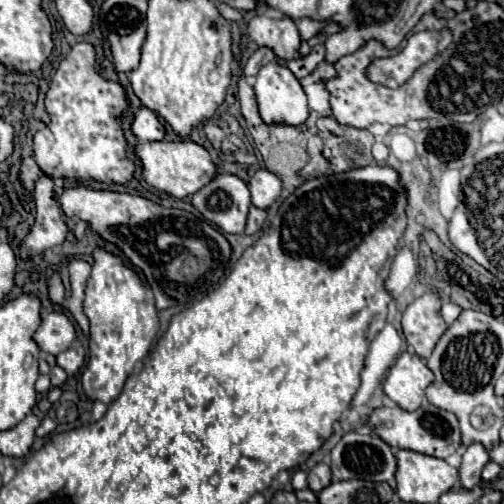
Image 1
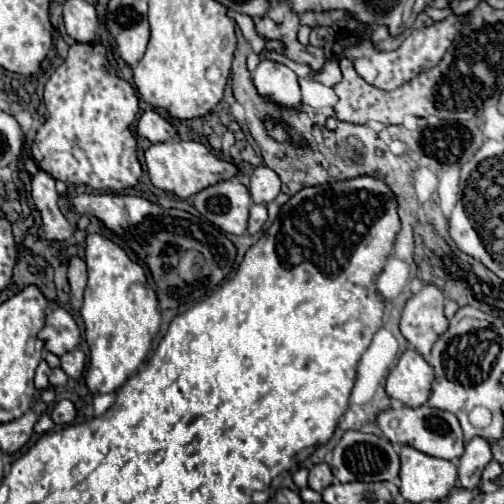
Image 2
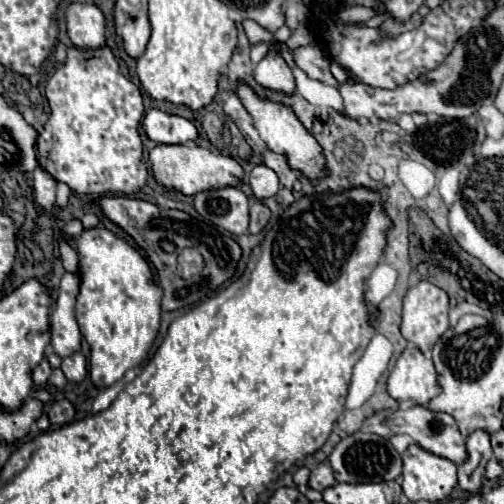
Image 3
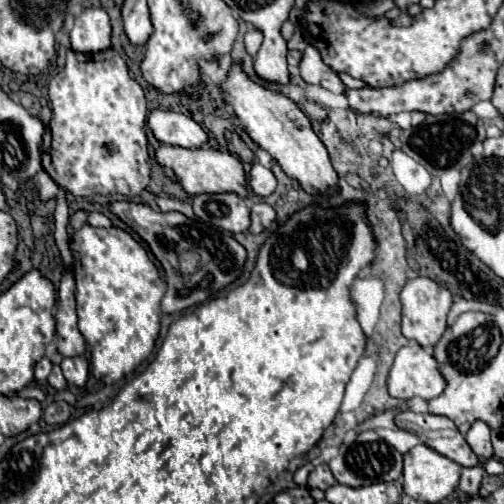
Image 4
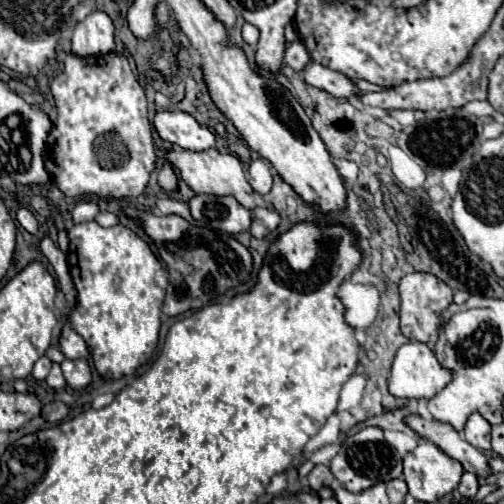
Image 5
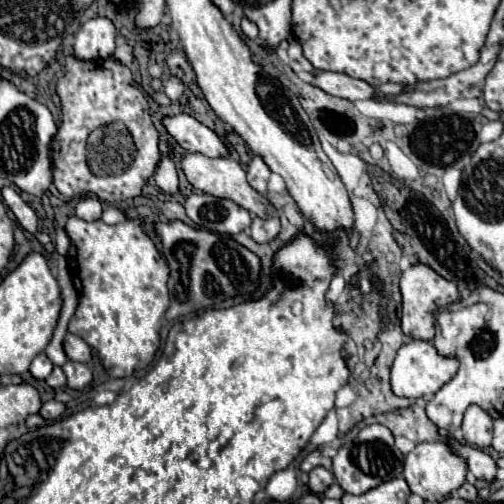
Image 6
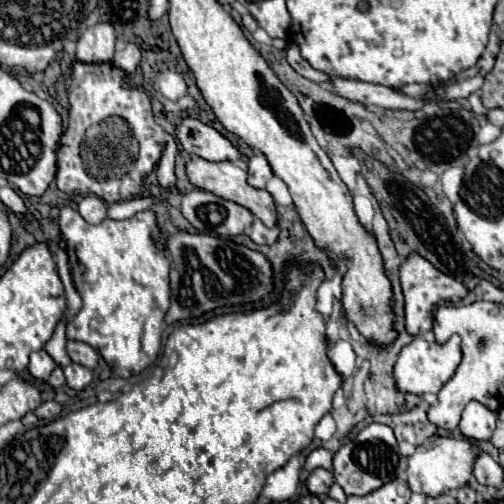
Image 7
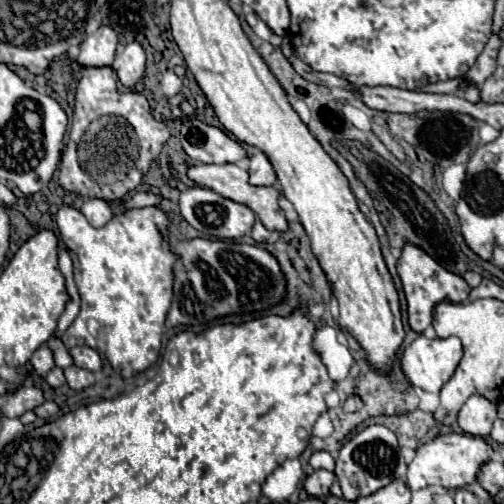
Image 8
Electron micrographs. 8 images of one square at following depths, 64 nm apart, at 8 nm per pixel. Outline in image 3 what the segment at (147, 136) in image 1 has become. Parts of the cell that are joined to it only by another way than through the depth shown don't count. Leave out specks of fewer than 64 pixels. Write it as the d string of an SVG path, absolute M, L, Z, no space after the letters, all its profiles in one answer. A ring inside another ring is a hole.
M160 110L146 112L142 120L142 130L150 140L162 142L162 144L186 144L198 138L196 126L190 120L182 116L172 116Z

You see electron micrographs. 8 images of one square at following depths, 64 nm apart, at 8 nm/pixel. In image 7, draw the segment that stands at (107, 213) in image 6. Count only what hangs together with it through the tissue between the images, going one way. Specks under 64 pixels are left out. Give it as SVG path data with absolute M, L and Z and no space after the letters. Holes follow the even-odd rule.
M136 198L136 200L128 200L128 202L116 202L116 204L108 206L108 218L110 220L126 220L126 218L132 218L140 210L148 210L150 206L152 206L150 198Z

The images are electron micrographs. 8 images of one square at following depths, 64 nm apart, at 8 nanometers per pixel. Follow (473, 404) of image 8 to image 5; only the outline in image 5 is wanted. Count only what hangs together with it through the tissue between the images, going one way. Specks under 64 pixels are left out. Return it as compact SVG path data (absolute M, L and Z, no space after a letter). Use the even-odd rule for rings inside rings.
M472 414L468 418L464 434L466 434L466 442L478 448L480 452L490 450L490 424L480 414Z

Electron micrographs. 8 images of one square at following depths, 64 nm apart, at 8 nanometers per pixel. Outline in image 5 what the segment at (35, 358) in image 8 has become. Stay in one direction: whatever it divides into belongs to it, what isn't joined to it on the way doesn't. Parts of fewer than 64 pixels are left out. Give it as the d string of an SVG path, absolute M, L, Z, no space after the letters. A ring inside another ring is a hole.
M46 356L38 358L38 362L34 364L34 370L32 370L32 376L34 376L36 380L44 380L44 378L48 376L48 372L50 372L50 366L52 366L52 362L50 362Z

